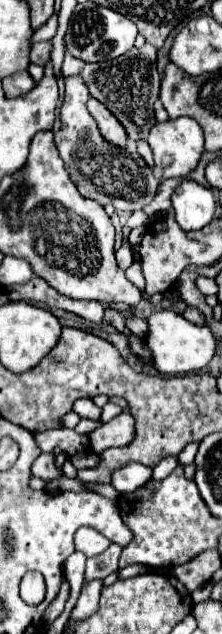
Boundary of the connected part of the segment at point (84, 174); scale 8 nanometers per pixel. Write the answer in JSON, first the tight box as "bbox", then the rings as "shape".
{"bbox":[56,77,160,211],"shape":[[[80,77],[66,79],[66,91],[60,105],[62,127],[56,133],[56,147],[66,165],[66,171],[78,187],[80,195],[94,199],[102,207],[112,205],[118,211],[144,209],[156,197],[160,181],[154,177],[152,167],[148,167],[140,155],[130,155],[128,149],[116,147],[102,137],[96,119],[86,109],[88,97],[88,87]]]}

